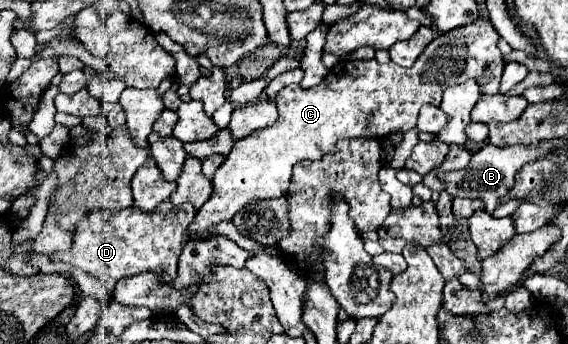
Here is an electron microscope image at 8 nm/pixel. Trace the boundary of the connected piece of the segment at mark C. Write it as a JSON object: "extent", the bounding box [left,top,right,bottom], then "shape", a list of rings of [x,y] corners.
{"extent":[189,20,503,240],"shape":[[[477,20],[467,26],[459,26],[451,32],[445,32],[443,36],[435,38],[421,58],[411,68],[401,68],[395,62],[379,64],[377,60],[347,60],[333,66],[327,74],[327,78],[313,86],[313,88],[301,88],[299,84],[287,86],[277,94],[277,110],[279,118],[273,126],[267,126],[263,130],[255,130],[247,138],[241,138],[235,142],[233,150],[227,154],[225,162],[217,168],[213,176],[213,194],[211,198],[197,210],[195,220],[189,224],[189,240],[205,240],[213,236],[211,228],[219,222],[231,222],[233,216],[243,210],[251,202],[279,198],[287,194],[289,182],[291,182],[291,168],[293,164],[301,160],[319,160],[341,138],[363,138],[363,136],[387,136],[391,132],[407,132],[415,128],[417,116],[423,104],[441,104],[443,90],[447,86],[455,86],[463,80],[475,78],[481,84],[483,94],[497,94],[499,80],[503,74],[503,54],[497,48],[499,34],[495,32],[493,24],[489,20]]]}

